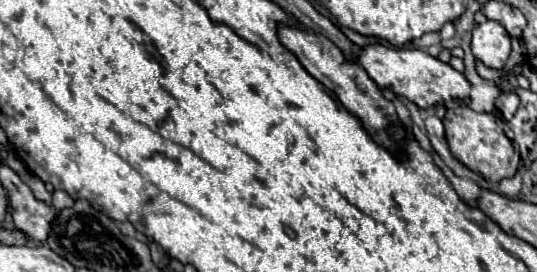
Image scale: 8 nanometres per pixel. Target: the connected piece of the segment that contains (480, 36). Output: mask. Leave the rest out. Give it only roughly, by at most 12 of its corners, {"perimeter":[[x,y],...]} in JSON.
{"perimeter":[[496,20],[472,32],[472,54],[488,68],[510,56],[510,34]]}

